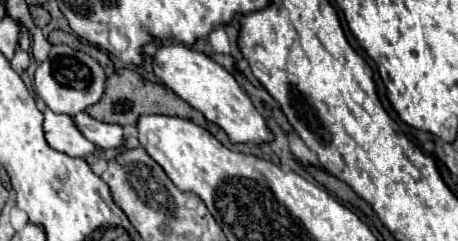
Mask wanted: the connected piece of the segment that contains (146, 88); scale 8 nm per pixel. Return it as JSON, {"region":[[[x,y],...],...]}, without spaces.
{"region":[[[118,70],[114,72],[108,82],[106,82],[106,90],[104,90],[104,98],[100,102],[96,102],[96,106],[88,106],[86,114],[90,114],[92,118],[100,120],[100,122],[108,122],[108,124],[120,124],[120,126],[126,126],[126,124],[136,124],[138,118],[142,114],[164,114],[164,116],[180,116],[180,118],[186,118],[198,126],[208,126],[206,118],[196,110],[192,108],[188,102],[184,102],[180,96],[176,96],[170,88],[166,86],[160,86],[160,84],[154,84],[154,82],[148,82],[144,80],[138,72],[134,70]]]}

